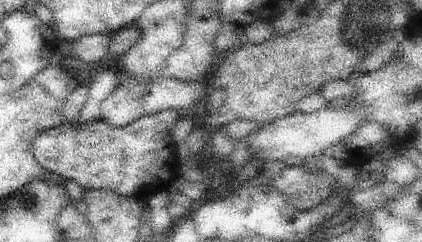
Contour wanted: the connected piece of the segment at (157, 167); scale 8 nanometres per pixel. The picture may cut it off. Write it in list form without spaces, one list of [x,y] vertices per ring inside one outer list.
[[[164,109],[154,114],[138,118],[128,126],[117,127],[104,121],[102,118],[92,120],[88,124],[60,123],[56,128],[44,130],[34,140],[34,156],[38,164],[58,174],[64,180],[74,180],[85,190],[114,190],[126,196],[140,196],[149,200],[156,192],[165,191],[171,181],[179,173],[176,144],[172,140],[172,129],[183,113],[174,109]]]

